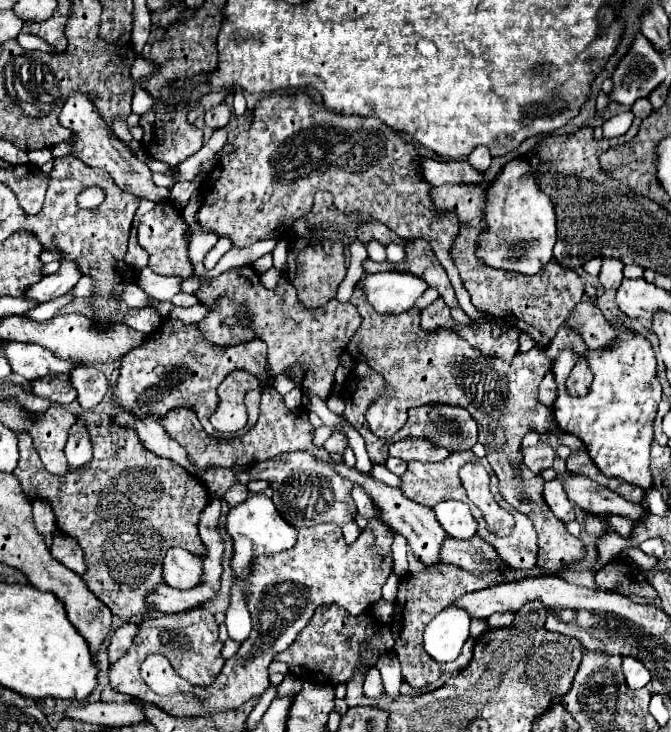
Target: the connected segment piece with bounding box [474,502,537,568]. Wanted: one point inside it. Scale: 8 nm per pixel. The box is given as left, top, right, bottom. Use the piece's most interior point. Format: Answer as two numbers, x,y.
520,551

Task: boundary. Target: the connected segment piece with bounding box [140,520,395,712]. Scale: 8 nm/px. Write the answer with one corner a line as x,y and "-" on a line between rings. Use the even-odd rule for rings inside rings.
369,522
361,532
355,544
347,546
341,538
341,530
335,530
333,524
323,524
317,528
299,530
299,540
293,548
273,554
259,556
253,560
251,568
251,586
247,590
247,604
253,614
251,636
241,644
239,652
229,658
219,672
219,676
209,686
191,686
187,680
173,672
173,666
161,654
149,654
141,664
140,675
149,687
159,696
173,694
193,694
201,700
203,712
239,708
249,698
261,696
269,686
267,668
273,662
275,654
289,648
297,638
297,632
311,620
315,608
323,604
337,604
349,614
361,614
381,600
381,586
393,572
393,530
383,522
-
361,582
369,584
367,590
361,588
-
281,604
281,608
279,608

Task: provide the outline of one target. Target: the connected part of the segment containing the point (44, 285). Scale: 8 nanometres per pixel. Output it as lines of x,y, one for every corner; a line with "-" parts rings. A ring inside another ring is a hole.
61,260
61,268
55,274
45,276
37,284
33,284
33,288
25,292
25,298
33,298
37,302
49,302
69,292
79,278
81,270
77,268
77,264
73,264
73,260

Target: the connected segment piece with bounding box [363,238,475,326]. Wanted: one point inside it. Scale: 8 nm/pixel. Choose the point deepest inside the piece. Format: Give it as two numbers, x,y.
420,261

